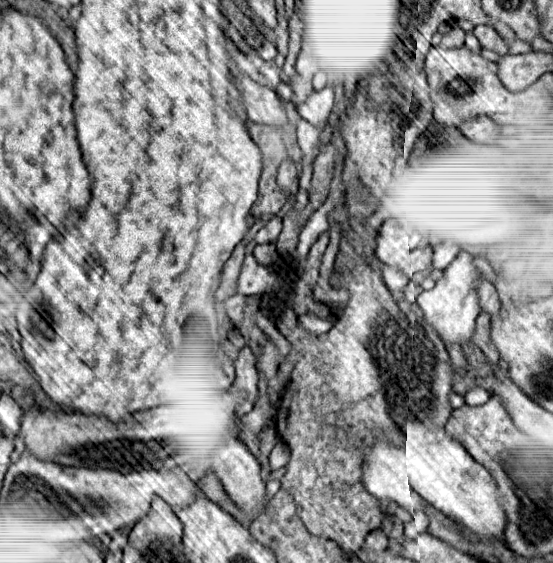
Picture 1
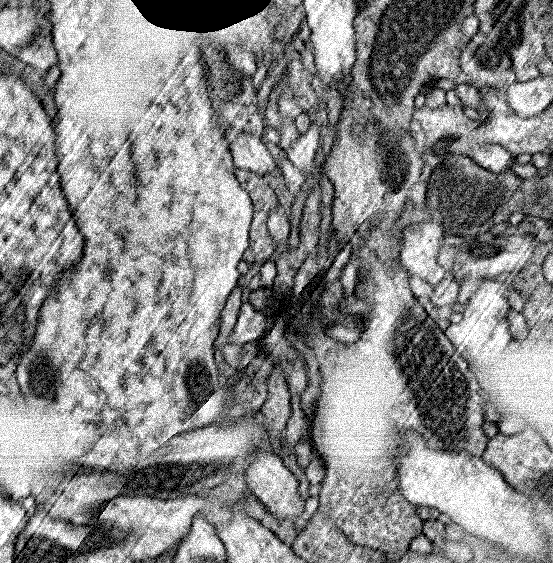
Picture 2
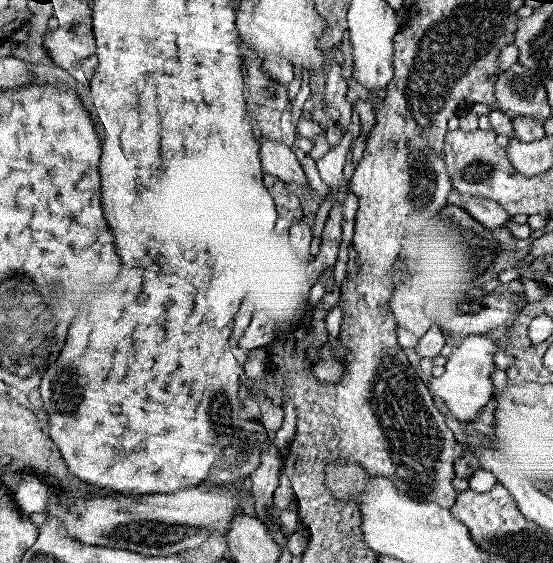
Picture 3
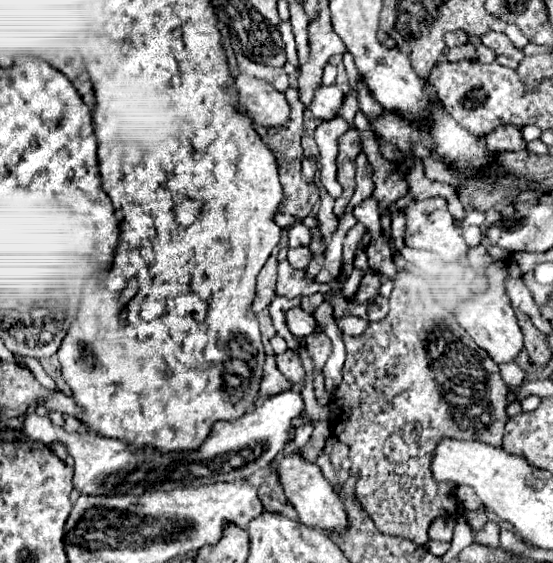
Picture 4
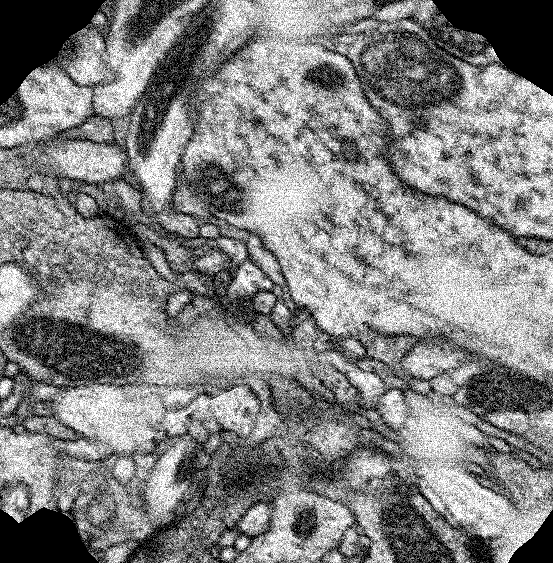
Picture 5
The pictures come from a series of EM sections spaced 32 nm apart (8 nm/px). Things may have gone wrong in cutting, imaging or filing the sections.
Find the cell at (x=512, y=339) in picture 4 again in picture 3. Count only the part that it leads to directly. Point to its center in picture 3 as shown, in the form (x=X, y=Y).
(x=467, y=385)

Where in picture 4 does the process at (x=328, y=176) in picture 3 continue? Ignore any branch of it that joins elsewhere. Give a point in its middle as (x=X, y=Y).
(x=327, y=103)

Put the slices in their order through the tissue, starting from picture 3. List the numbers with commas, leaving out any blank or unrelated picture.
3, 2, 1, 5, 4

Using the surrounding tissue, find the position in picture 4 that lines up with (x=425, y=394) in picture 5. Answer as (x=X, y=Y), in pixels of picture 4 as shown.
(x=298, y=87)

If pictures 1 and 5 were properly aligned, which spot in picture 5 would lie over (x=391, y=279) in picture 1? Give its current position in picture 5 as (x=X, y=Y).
(x=175, y=394)

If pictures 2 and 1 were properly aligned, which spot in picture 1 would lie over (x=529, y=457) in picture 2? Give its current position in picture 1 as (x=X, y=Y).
(x=492, y=429)

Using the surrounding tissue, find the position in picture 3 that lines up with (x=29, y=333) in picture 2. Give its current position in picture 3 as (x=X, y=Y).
(x=56, y=350)

